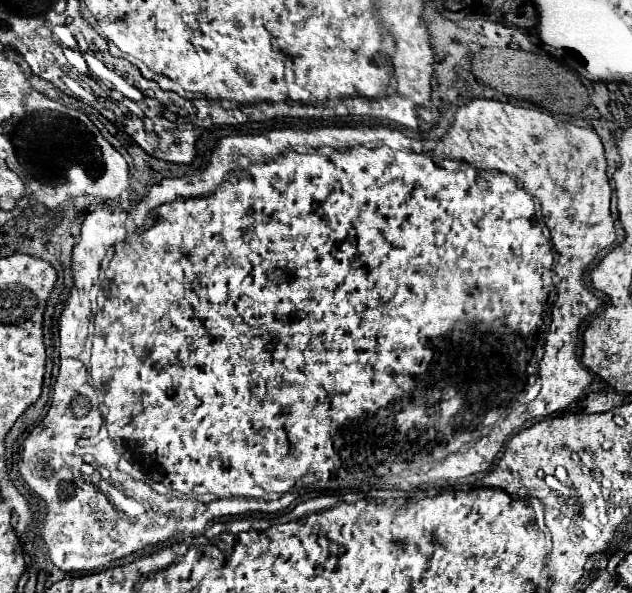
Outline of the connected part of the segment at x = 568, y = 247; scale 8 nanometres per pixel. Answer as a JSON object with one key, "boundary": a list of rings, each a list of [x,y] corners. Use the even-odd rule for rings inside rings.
{"boundary":[[[473,99],[473,101],[467,101],[466,104],[457,109],[451,128],[441,138],[440,146],[444,155],[447,158],[455,157],[459,161],[432,157],[431,153],[433,144],[435,149],[435,142],[430,142],[429,153],[427,151],[425,153],[393,151],[393,149],[389,149],[389,145],[386,145],[388,147],[377,147],[377,149],[365,149],[365,147],[361,147],[361,149],[351,149],[351,151],[339,151],[332,147],[309,149],[309,151],[299,149],[301,143],[305,143],[305,133],[311,133],[311,131],[313,129],[283,128],[273,129],[261,135],[235,134],[226,136],[225,139],[219,139],[216,148],[209,155],[207,167],[203,171],[200,171],[199,174],[163,179],[158,184],[153,185],[148,194],[140,203],[134,205],[130,211],[113,211],[107,205],[103,205],[103,207],[91,211],[85,217],[83,229],[81,229],[81,241],[73,247],[73,279],[75,279],[75,285],[73,285],[71,295],[69,295],[69,299],[65,303],[65,309],[63,309],[63,313],[59,317],[61,367],[59,367],[57,381],[53,385],[53,403],[51,403],[47,415],[43,417],[43,421],[23,439],[23,449],[19,445],[19,475],[31,487],[31,491],[35,495],[39,495],[45,501],[45,505],[47,505],[47,515],[45,515],[43,529],[41,529],[41,539],[43,539],[43,543],[47,547],[47,553],[49,553],[53,565],[59,567],[61,571],[95,571],[95,569],[103,569],[111,561],[127,557],[131,553],[137,553],[137,551],[145,549],[145,547],[149,547],[149,545],[159,545],[159,543],[171,539],[177,533],[201,535],[205,531],[205,525],[209,521],[225,517],[225,515],[235,515],[237,517],[237,515],[255,513],[255,511],[276,514],[281,509],[287,509],[302,494],[301,491],[288,493],[287,491],[291,491],[293,487],[299,487],[299,485],[301,487],[303,485],[311,485],[315,481],[337,479],[339,483],[347,483],[351,487],[351,491],[361,491],[361,483],[369,483],[369,481],[375,483],[375,481],[387,479],[393,485],[409,485],[411,489],[427,490],[432,486],[441,486],[441,483],[452,483],[459,478],[467,477],[467,475],[473,475],[473,473],[479,473],[479,471],[487,471],[491,467],[495,455],[501,451],[501,447],[505,443],[505,437],[511,431],[515,431],[515,427],[521,427],[529,419],[541,419],[541,417],[547,417],[547,415],[551,415],[555,411],[565,409],[571,401],[583,397],[585,389],[589,387],[591,373],[577,359],[575,341],[579,339],[579,325],[581,325],[581,321],[587,315],[591,315],[595,309],[601,307],[601,299],[597,299],[591,291],[587,291],[587,287],[583,282],[583,274],[585,273],[585,269],[587,269],[587,265],[597,257],[599,251],[603,251],[605,247],[609,247],[609,245],[615,243],[615,227],[613,227],[613,217],[611,217],[611,211],[609,211],[609,201],[611,201],[613,189],[611,189],[611,185],[607,181],[607,175],[605,175],[605,171],[607,171],[605,147],[603,147],[601,137],[593,129],[589,129],[589,127],[577,127],[577,125],[567,123],[567,121],[559,121],[553,115],[549,115],[549,113],[537,109],[537,107],[517,107],[517,105],[501,103],[501,101],[495,101],[495,99]],[[553,283],[557,290],[557,301],[555,301],[553,311],[551,311],[551,319],[553,319],[551,321],[551,331],[547,331],[547,339],[545,339],[545,345],[542,347],[545,353],[543,353],[543,357],[538,362],[538,376],[529,376],[527,375],[527,345],[529,345],[529,359],[531,359],[531,357],[535,357],[537,343],[541,341],[543,315],[549,309],[549,301],[547,299],[549,299],[549,291],[553,289]],[[491,351],[493,351],[493,385],[491,385]],[[481,385],[491,385],[491,401],[493,401],[493,409],[486,411],[484,414],[481,411]],[[269,493],[286,494],[279,497],[277,501],[257,500],[265,497],[265,495],[269,495]]]}

